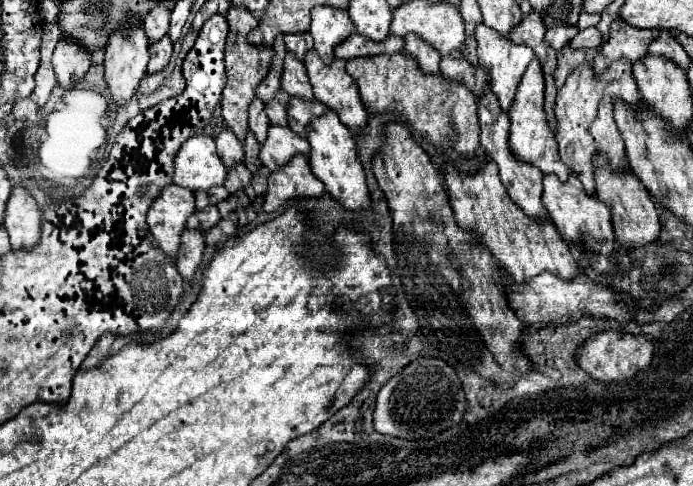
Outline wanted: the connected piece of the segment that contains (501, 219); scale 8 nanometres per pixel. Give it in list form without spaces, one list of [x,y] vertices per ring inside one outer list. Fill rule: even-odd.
[[[488,161],[488,165],[474,177],[466,177],[448,167],[444,181],[458,227],[462,227],[466,233],[476,235],[478,245],[486,247],[494,255],[494,259],[514,279],[514,283],[526,283],[544,271],[554,273],[560,279],[582,277],[580,265],[574,253],[570,251],[570,245],[562,241],[562,237],[558,235],[550,221],[542,225],[526,217],[522,207],[518,207],[506,193],[498,177],[498,169],[492,161]]]

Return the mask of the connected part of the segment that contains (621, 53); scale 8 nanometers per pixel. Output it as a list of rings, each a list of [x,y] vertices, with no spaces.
[[[616,19],[610,29],[610,39],[600,47],[600,55],[594,59],[594,73],[600,77],[610,63],[620,59],[630,61],[632,65],[638,63],[638,59],[648,55],[654,37],[658,37],[656,29],[636,29],[622,19]]]

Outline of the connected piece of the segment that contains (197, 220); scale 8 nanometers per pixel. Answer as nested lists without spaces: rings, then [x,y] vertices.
[[[210,205],[204,211],[196,211],[194,217],[188,219],[188,229],[196,229],[196,231],[206,233],[214,225],[218,225],[218,221],[220,221],[220,213],[218,213],[218,209],[214,205]]]

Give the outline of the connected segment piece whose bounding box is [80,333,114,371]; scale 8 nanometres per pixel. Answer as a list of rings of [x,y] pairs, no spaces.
[[[106,333],[106,335],[94,345],[94,349],[88,353],[88,357],[84,359],[84,363],[80,365],[80,371],[88,371],[88,369],[100,365],[100,361],[104,361],[104,359],[108,357],[108,349],[110,349],[112,343],[114,343],[114,335],[112,335],[112,333]]]

